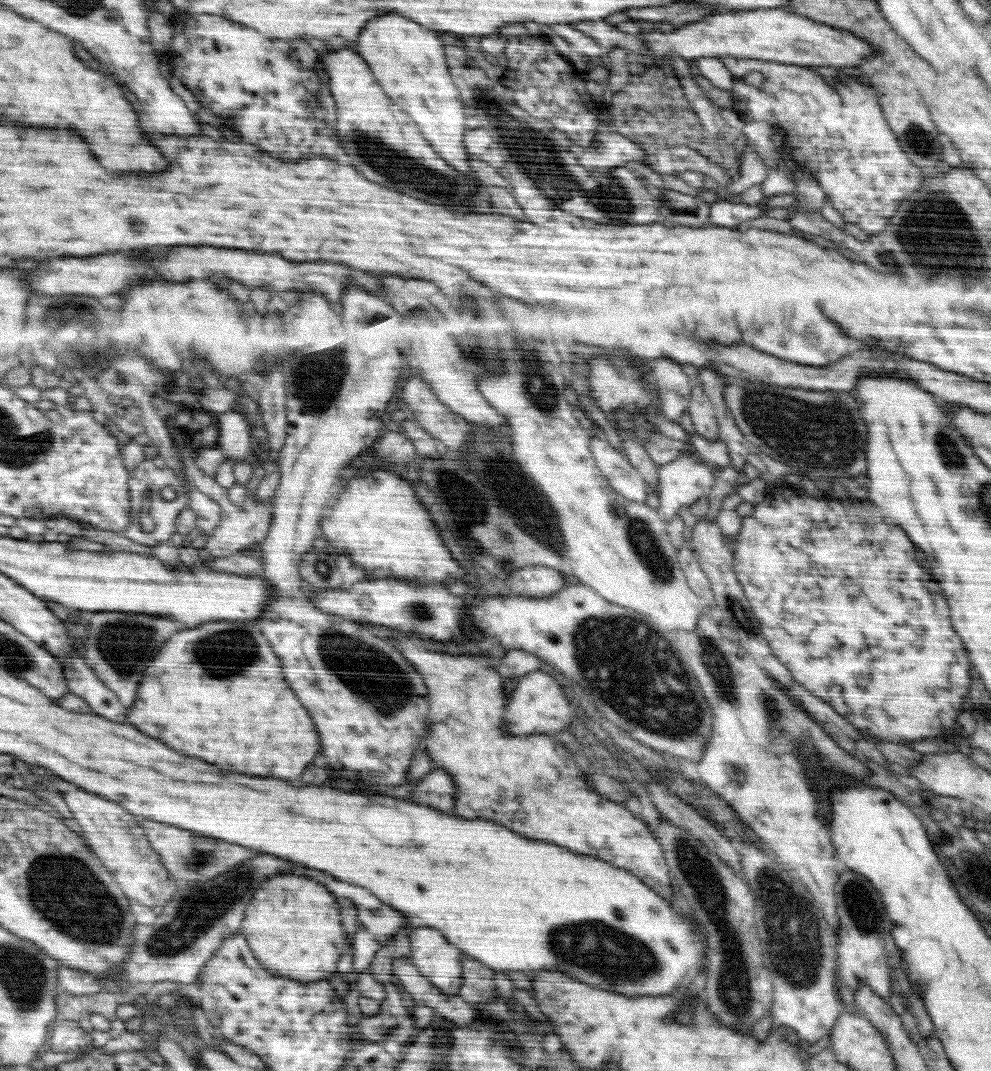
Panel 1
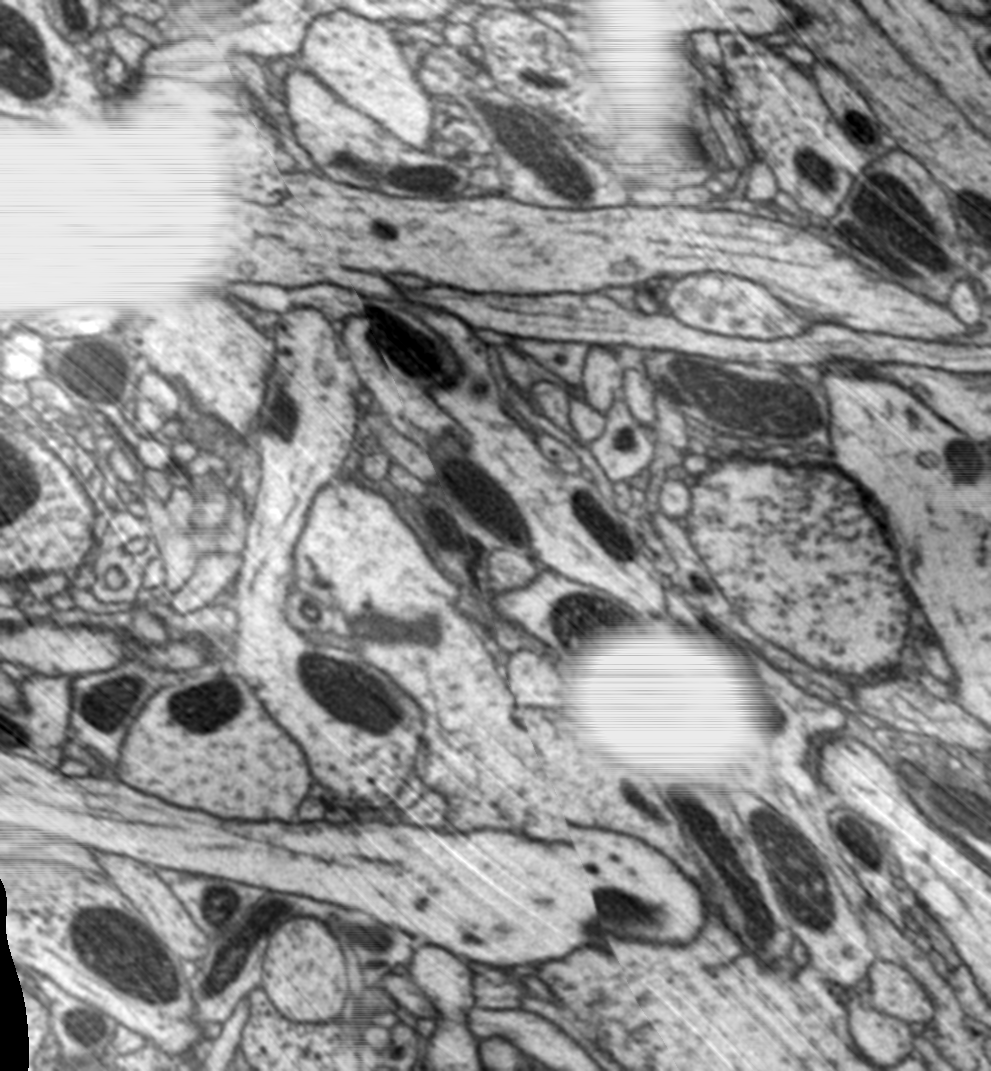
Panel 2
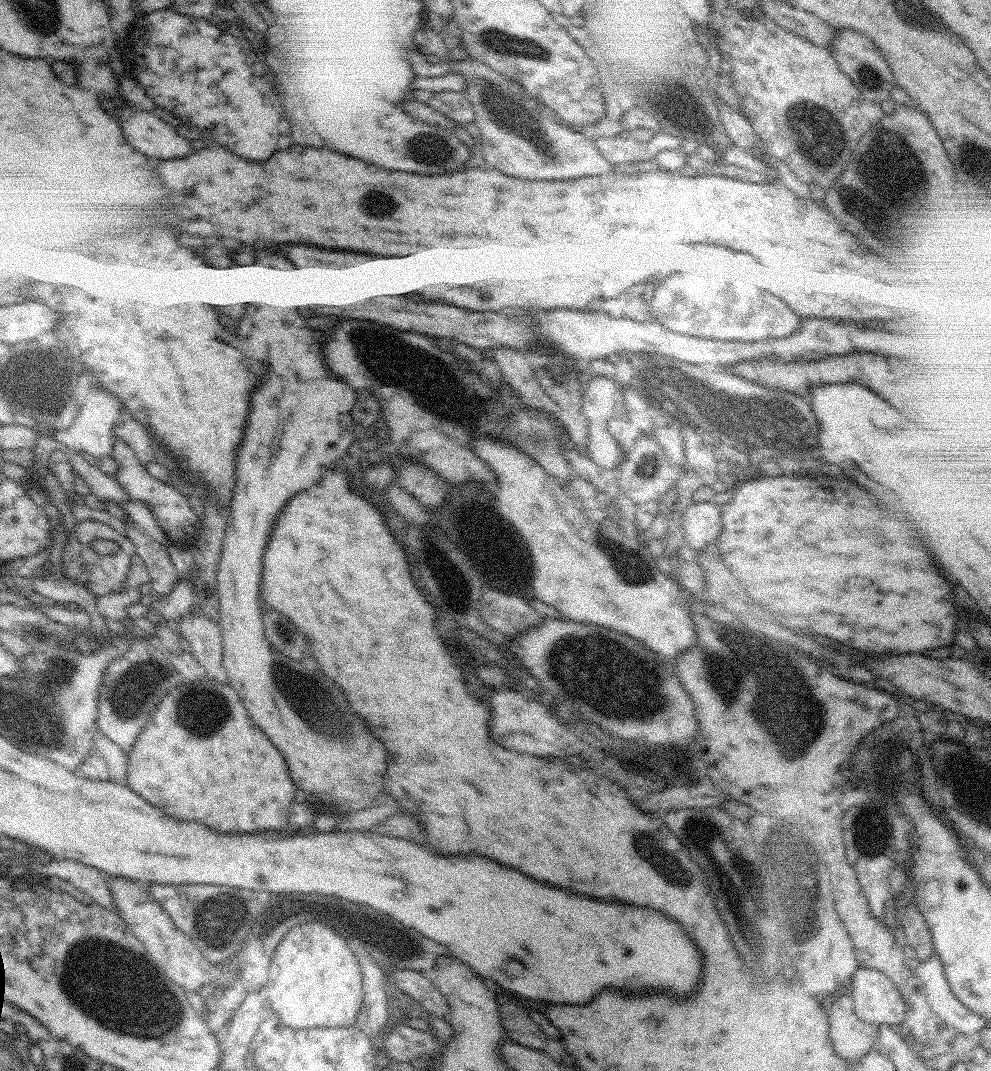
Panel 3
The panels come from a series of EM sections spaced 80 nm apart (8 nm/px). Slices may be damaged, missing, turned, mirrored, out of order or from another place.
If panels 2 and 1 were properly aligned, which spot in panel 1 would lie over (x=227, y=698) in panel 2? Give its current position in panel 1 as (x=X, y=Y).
(x=232, y=644)

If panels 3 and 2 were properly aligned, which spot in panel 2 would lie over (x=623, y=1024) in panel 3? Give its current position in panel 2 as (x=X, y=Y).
(x=595, y=962)

